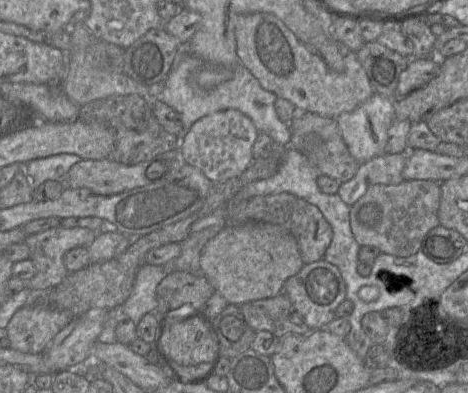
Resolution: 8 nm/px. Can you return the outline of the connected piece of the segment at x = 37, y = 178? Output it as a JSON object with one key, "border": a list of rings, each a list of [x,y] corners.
{"border":[[[61,153],[28,162],[25,164],[25,172],[33,190],[48,180],[58,181],[66,186],[69,170],[81,160],[78,155]]]}

